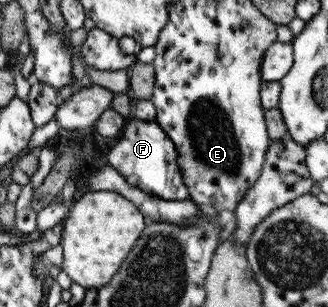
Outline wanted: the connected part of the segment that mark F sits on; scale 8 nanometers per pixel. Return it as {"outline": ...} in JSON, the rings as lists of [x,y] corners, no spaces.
{"outline":[[[127,119],[126,126],[117,144],[106,152],[108,164],[135,188],[148,195],[155,195],[165,200],[189,199],[189,191],[183,180],[182,170],[177,160],[177,149],[174,142],[156,121]]]}

